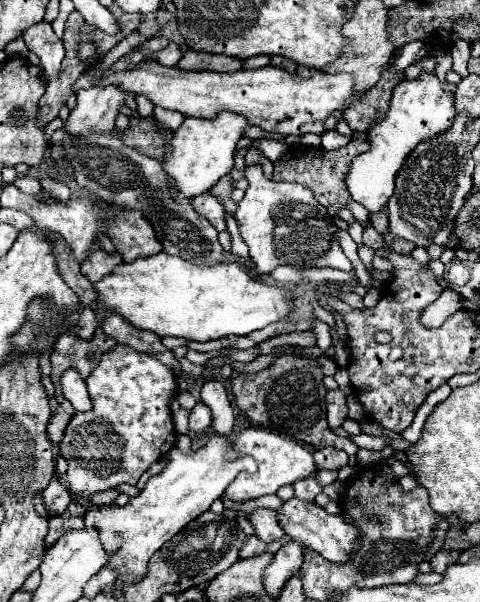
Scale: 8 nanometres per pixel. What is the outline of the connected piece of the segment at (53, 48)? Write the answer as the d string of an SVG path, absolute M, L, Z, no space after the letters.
M41 21L33 27L29 27L23 33L23 37L25 37L27 49L41 59L41 65L47 73L47 81L55 79L59 75L59 67L65 57L65 49L63 49L61 39L53 33L51 23Z

